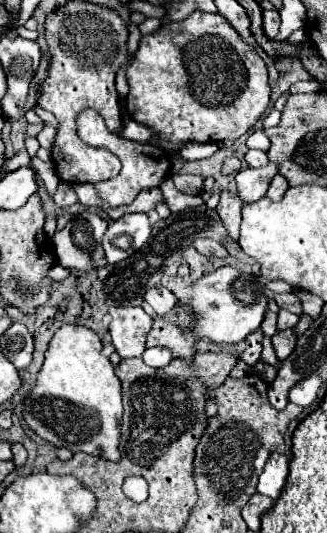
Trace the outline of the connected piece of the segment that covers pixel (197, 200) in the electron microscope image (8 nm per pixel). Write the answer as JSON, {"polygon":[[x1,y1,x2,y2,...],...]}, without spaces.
{"polygon":[[171,175,165,178,159,188,163,196,165,196,167,206,169,206,171,212,181,212,181,210,187,210,187,208,195,208,195,206,205,204,201,196,185,196,183,192,179,192,175,188]]}

